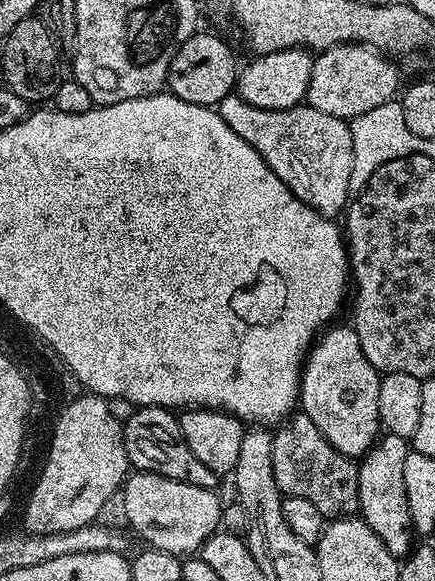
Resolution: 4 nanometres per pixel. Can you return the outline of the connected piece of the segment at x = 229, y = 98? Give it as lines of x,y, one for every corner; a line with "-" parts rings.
231,92
219,102
218,112
246,144
250,144
266,160
266,164
286,184
288,191
298,200
325,216
336,216
347,207
350,201
350,164
354,164
352,128
345,119
326,116
307,104
296,105
288,110
263,110
248,104
236,92

